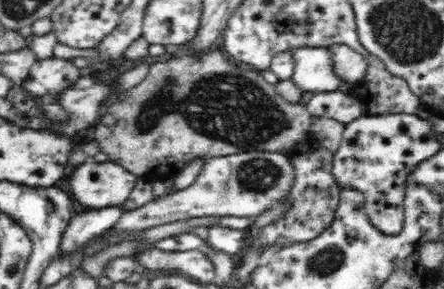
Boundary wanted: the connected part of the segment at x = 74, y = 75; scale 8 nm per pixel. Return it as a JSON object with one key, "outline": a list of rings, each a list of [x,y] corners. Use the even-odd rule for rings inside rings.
{"outline":[[[45,58],[31,66],[24,90],[44,105],[42,114],[52,122],[65,122],[67,111],[56,107],[61,92],[75,85],[81,77],[79,68],[71,60]]]}

